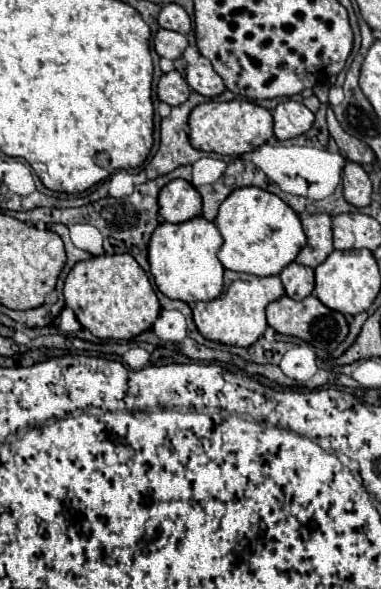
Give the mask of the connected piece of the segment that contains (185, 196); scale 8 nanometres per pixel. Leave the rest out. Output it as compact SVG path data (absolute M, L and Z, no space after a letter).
M174 179L160 189L158 215L168 223L184 223L196 217L202 209L202 197L192 183Z

